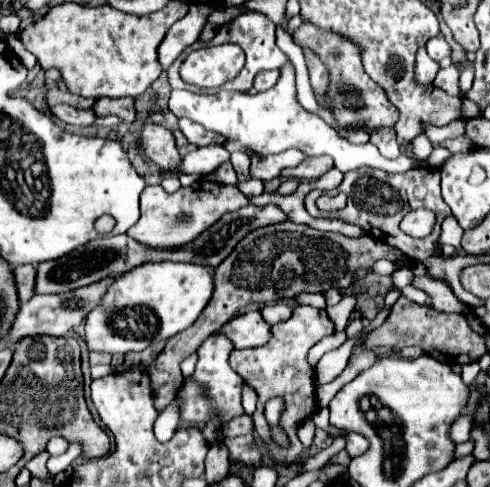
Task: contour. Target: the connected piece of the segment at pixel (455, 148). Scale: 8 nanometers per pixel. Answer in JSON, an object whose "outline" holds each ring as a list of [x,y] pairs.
{"outline":[[[463,135],[462,137],[457,137],[454,139],[445,140],[443,142],[433,145],[433,148],[446,148],[451,153],[462,152],[463,150],[468,151],[473,147],[474,147],[474,144],[466,135]]]}

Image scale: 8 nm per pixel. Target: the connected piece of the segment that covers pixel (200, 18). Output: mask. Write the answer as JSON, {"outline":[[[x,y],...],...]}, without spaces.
{"outline":[[[188,3],[188,5],[190,5],[188,15],[176,21],[168,29],[164,41],[158,47],[158,59],[164,69],[168,69],[186,47],[198,41],[202,29],[208,23],[208,15],[214,11],[212,5],[204,5],[204,3]]]}

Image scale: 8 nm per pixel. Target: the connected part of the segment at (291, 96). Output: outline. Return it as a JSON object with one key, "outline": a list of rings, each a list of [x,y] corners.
{"outline":[[[292,63],[282,67],[282,77],[278,83],[262,93],[238,93],[238,91],[220,91],[214,95],[198,95],[190,91],[172,91],[168,109],[176,117],[188,117],[194,123],[204,125],[204,129],[216,131],[224,135],[224,147],[228,153],[248,151],[256,155],[272,155],[282,153],[286,149],[300,149],[306,155],[330,155],[336,163],[340,163],[340,171],[350,171],[356,167],[376,167],[392,173],[404,173],[412,167],[414,159],[400,155],[394,161],[384,159],[372,143],[352,145],[342,139],[330,125],[326,125],[318,115],[306,111],[296,99],[294,85],[294,67]]]}

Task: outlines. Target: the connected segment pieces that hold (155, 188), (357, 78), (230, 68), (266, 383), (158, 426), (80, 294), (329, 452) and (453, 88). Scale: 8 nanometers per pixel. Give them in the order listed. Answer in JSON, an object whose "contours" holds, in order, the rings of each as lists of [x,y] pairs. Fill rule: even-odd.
{"contours":[[[[202,181],[200,187],[182,187],[176,193],[166,193],[162,185],[148,185],[140,197],[142,215],[136,225],[128,229],[128,235],[146,247],[176,249],[188,245],[200,231],[206,231],[228,211],[236,211],[250,201],[236,185],[220,185],[216,181]]],[[[302,23],[302,27],[294,33],[294,39],[300,47],[310,47],[322,63],[330,69],[330,101],[332,101],[332,113],[340,127],[366,127],[370,123],[370,129],[378,127],[394,127],[398,121],[398,109],[388,101],[386,91],[380,89],[364,71],[362,67],[362,55],[360,47],[352,43],[344,35],[336,35],[334,31],[324,31],[322,27],[316,27],[314,23]]],[[[224,43],[218,47],[202,47],[192,51],[186,61],[182,63],[180,75],[186,83],[196,87],[216,89],[216,75],[218,87],[232,81],[244,67],[244,51],[234,43]]],[[[298,305],[292,309],[290,319],[284,323],[276,323],[270,327],[272,339],[264,343],[262,347],[252,347],[252,349],[242,349],[242,351],[232,351],[230,355],[230,365],[234,371],[244,379],[248,387],[252,387],[258,395],[258,409],[252,415],[256,433],[258,433],[258,447],[272,459],[274,465],[292,465],[300,459],[302,453],[302,443],[298,441],[298,427],[310,419],[316,413],[318,401],[316,401],[316,385],[314,385],[314,367],[308,363],[308,351],[314,347],[322,337],[334,333],[334,323],[330,321],[328,313],[322,309],[314,309],[310,305]],[[270,397],[284,397],[286,401],[286,411],[282,419],[282,429],[290,437],[290,449],[282,451],[272,445],[270,441],[270,427],[266,425],[264,419],[264,403]]],[[[172,401],[164,411],[162,415],[158,415],[156,423],[154,423],[154,435],[158,441],[168,441],[176,429],[178,429],[178,419],[180,419],[180,413],[178,413],[178,403]]],[[[110,275],[108,279],[100,279],[100,283],[90,283],[88,287],[80,287],[76,291],[68,291],[68,293],[60,293],[60,295],[34,295],[28,303],[20,305],[20,311],[16,315],[16,321],[10,329],[10,339],[12,343],[16,343],[20,337],[26,335],[66,335],[70,329],[78,327],[88,311],[92,311],[92,307],[96,307],[96,303],[100,303],[100,299],[104,297],[104,291],[108,291],[108,287],[116,281],[114,275]]],[[[336,439],[330,447],[326,447],[326,449],[318,451],[316,455],[308,457],[308,459],[302,463],[302,469],[300,469],[300,471],[314,471],[314,469],[324,467],[338,451],[342,451],[342,447],[344,447],[344,439]]],[[[448,67],[448,69],[438,71],[438,75],[436,75],[436,79],[434,79],[434,85],[436,85],[436,87],[440,87],[440,89],[444,89],[448,95],[462,97],[462,95],[460,95],[458,77],[460,77],[460,73],[458,73],[454,67]]]]}

